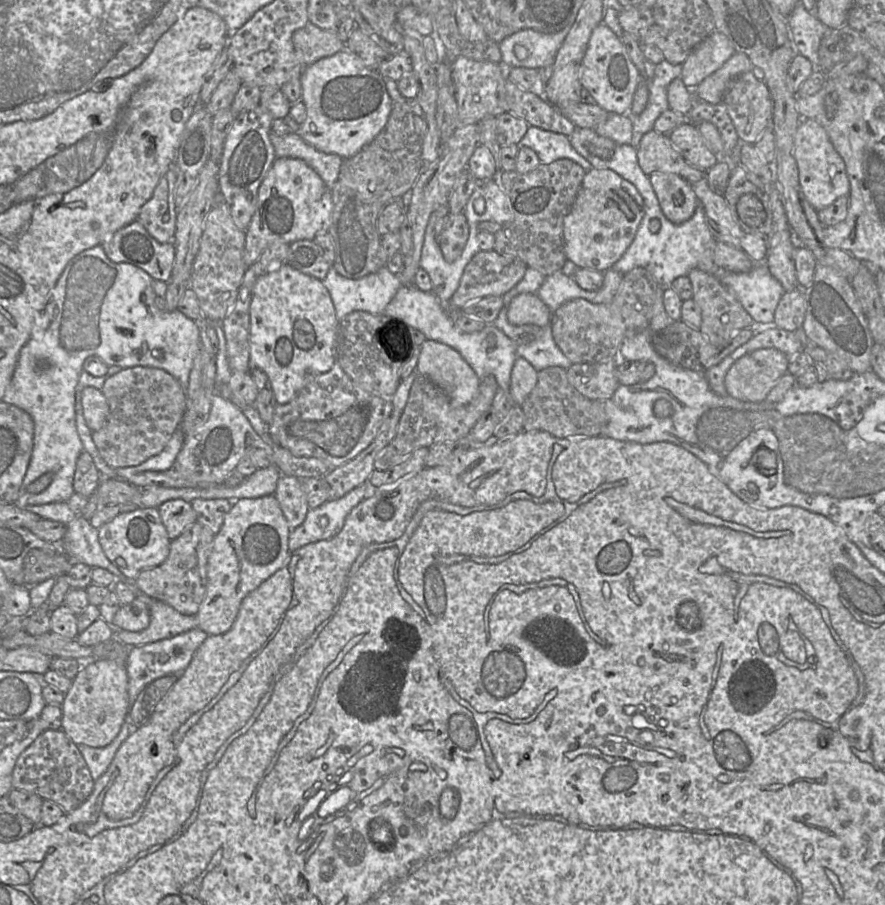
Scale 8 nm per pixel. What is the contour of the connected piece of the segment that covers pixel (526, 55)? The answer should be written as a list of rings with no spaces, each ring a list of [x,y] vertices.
[[[532,29],[520,30],[499,42],[503,64],[507,68],[539,68],[554,64],[566,31],[553,34]]]

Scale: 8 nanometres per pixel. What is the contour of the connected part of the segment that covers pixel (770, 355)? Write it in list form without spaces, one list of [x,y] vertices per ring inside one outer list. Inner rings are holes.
[[[759,349],[739,358],[725,376],[726,395],[761,402],[788,373],[788,357],[776,349]]]

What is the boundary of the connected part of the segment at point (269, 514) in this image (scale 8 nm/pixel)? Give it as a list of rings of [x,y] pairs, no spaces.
[[[274,494],[259,498],[244,498],[232,502],[232,508],[226,515],[220,531],[214,536],[207,562],[206,591],[195,615],[197,628],[209,636],[228,632],[233,626],[241,603],[246,596],[280,570],[291,555],[288,547],[291,528]]]

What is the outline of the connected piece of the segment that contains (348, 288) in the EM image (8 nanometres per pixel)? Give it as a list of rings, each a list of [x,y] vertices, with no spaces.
[[[385,265],[377,272],[360,279],[345,278],[337,273],[334,268],[331,268],[322,283],[331,296],[336,317],[339,321],[348,314],[359,310],[376,315],[383,314],[386,306],[403,285],[401,278],[393,274]]]

